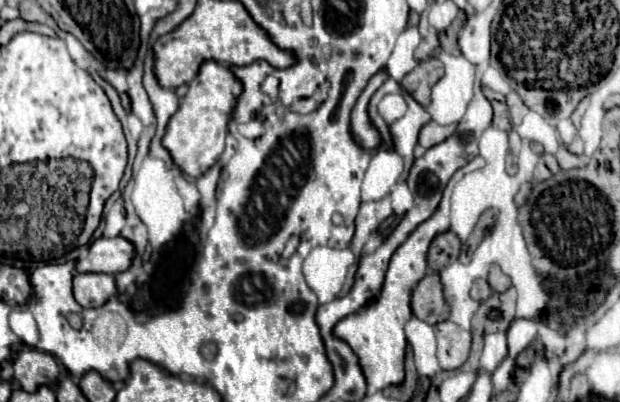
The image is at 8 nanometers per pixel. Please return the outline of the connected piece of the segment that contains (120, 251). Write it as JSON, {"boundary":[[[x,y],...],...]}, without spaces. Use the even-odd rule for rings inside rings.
{"boundary":[[[122,236],[98,238],[88,246],[86,258],[76,262],[76,272],[118,274],[130,266],[132,258],[134,258],[132,244]]]}

